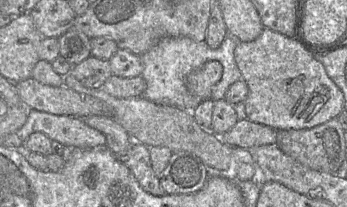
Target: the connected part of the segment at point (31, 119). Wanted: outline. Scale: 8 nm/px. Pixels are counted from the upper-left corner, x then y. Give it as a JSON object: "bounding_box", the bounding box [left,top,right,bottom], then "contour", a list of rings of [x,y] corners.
{"bounding_box":[16,109,106,149],"contour":[[[28,109],[27,120],[16,134],[25,141],[34,132],[44,133],[68,149],[106,146],[105,135],[88,126],[82,118]]]}

